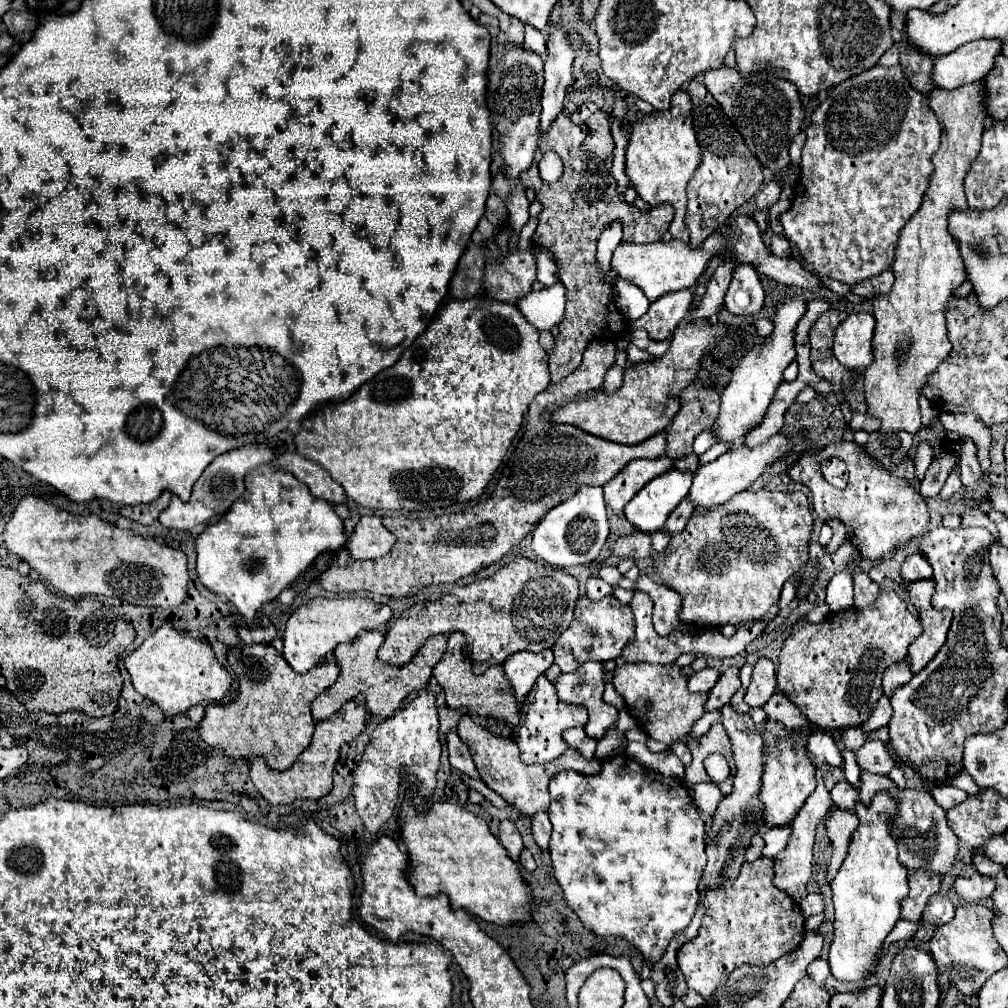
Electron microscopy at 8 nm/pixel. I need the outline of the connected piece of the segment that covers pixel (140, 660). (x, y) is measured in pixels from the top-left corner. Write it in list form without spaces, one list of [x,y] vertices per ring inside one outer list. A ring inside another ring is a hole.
[[[163,624],[151,634],[127,660],[125,668],[131,674],[133,686],[139,694],[153,700],[167,716],[183,714],[195,704],[209,704],[221,700],[231,688],[229,672],[217,662],[209,644],[191,638],[183,630]]]

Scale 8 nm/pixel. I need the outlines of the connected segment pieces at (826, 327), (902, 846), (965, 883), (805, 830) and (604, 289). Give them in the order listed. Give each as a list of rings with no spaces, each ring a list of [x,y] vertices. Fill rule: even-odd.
[[[829,308],[827,312],[823,312],[819,316],[819,320],[813,322],[811,330],[809,330],[809,344],[811,344],[811,366],[813,370],[827,378],[829,382],[841,386],[841,390],[845,390],[843,384],[851,386],[855,382],[853,376],[849,376],[849,370],[843,368],[837,358],[833,356],[833,332],[835,328],[847,318],[847,312],[839,310],[839,308]]]
[[[861,772],[861,788],[859,796],[863,804],[871,804],[871,798],[877,792],[889,792],[893,800],[897,800],[897,816],[893,818],[893,838],[897,840],[899,860],[905,864],[909,876],[921,868],[929,868],[939,874],[947,874],[955,862],[959,840],[953,830],[947,826],[947,812],[935,802],[931,792],[927,790],[911,790],[911,788],[897,788],[895,782],[888,776]]]
[[[975,866],[967,868],[963,876],[955,880],[955,892],[967,900],[967,902],[977,902],[983,898],[989,898],[995,890],[995,880],[989,876],[981,876]]]
[[[815,770],[815,778],[817,778],[817,788],[815,792],[807,798],[805,806],[801,808],[801,812],[797,814],[797,818],[793,820],[793,836],[789,838],[789,844],[785,846],[785,852],[781,852],[781,856],[775,858],[775,878],[773,884],[777,884],[777,888],[789,892],[789,896],[793,896],[797,902],[801,902],[807,896],[805,884],[811,878],[811,862],[813,862],[813,844],[815,844],[815,832],[817,832],[817,824],[829,814],[829,808],[833,806],[831,802],[831,794],[827,792],[825,784],[823,784],[823,776],[821,770]]]
[[[561,112],[553,122],[553,128],[541,136],[535,152],[535,162],[527,172],[521,174],[521,184],[533,186],[537,198],[543,204],[543,210],[539,214],[539,224],[533,234],[533,242],[553,252],[559,268],[559,280],[567,288],[565,316],[557,326],[559,332],[555,334],[555,348],[549,352],[551,382],[557,382],[577,370],[577,366],[581,364],[581,356],[591,340],[605,338],[617,342],[629,334],[627,328],[629,320],[617,310],[613,298],[613,284],[617,272],[609,272],[609,276],[605,276],[595,260],[597,240],[605,230],[605,226],[613,222],[621,222],[623,226],[621,242],[645,244],[645,242],[659,242],[661,236],[669,230],[669,224],[673,220],[673,208],[669,204],[659,206],[659,210],[647,210],[647,212],[629,206],[617,190],[617,182],[611,174],[611,164],[583,150],[583,140],[587,136],[589,136],[587,126],[573,124],[569,114]],[[547,150],[557,152],[565,164],[563,176],[551,186],[541,182],[539,168],[537,168],[541,156]]]

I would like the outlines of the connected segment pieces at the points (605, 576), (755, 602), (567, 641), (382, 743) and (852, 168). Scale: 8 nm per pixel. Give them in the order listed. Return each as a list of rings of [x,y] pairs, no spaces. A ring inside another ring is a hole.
[[[603,562],[599,564],[599,578],[601,580],[605,580],[607,584],[611,584],[611,586],[617,586],[617,582],[623,578],[623,574],[617,570],[617,568],[613,568],[613,566],[605,566]]]
[[[745,490],[745,492],[739,492],[737,496],[733,496],[733,500],[727,500],[723,506],[717,506],[715,510],[711,512],[695,512],[689,520],[689,524],[685,526],[683,532],[679,534],[673,534],[669,546],[655,556],[655,572],[659,574],[659,578],[663,580],[663,584],[667,584],[669,588],[677,590],[679,596],[683,598],[683,606],[681,606],[681,620],[693,624],[693,626],[699,626],[699,628],[707,628],[707,626],[713,626],[713,628],[721,628],[725,624],[733,624],[733,626],[739,626],[739,624],[745,624],[745,622],[753,622],[753,620],[761,620],[769,608],[779,600],[779,594],[781,594],[781,588],[783,584],[809,560],[809,552],[807,552],[807,546],[809,546],[809,538],[811,538],[811,526],[813,526],[813,518],[811,518],[811,512],[809,512],[809,502],[807,502],[807,496],[803,492],[769,492],[769,490],[759,490],[759,492],[751,492],[751,490]]]
[[[581,596],[575,606],[573,622],[553,646],[555,664],[561,668],[561,672],[575,672],[583,662],[589,660],[595,662],[615,660],[621,656],[623,648],[633,640],[633,636],[635,636],[633,612],[627,604],[621,604],[613,596],[605,596],[597,602],[589,600],[587,596]]]
[[[421,692],[411,704],[403,710],[395,712],[395,716],[383,720],[373,732],[371,740],[365,748],[361,764],[357,764],[353,772],[353,788],[351,794],[355,796],[355,810],[365,826],[363,840],[371,844],[375,834],[387,824],[395,812],[395,804],[399,802],[399,790],[411,788],[423,800],[429,800],[435,790],[437,782],[437,768],[441,758],[441,742],[439,742],[439,718],[435,696],[429,692]]]
[[[875,66],[859,76],[853,76],[841,84],[837,84],[835,88],[829,90],[827,98],[823,100],[823,104],[813,112],[811,116],[811,124],[809,128],[805,130],[807,134],[807,140],[805,140],[805,146],[803,146],[803,164],[801,164],[801,176],[795,184],[795,198],[791,202],[791,208],[783,214],[779,214],[779,224],[783,226],[785,230],[785,236],[789,240],[793,240],[801,252],[803,252],[803,258],[819,272],[819,274],[825,274],[833,280],[839,280],[843,284],[857,284],[857,282],[863,282],[879,272],[883,272],[885,268],[891,268],[893,260],[895,260],[895,246],[897,246],[897,240],[899,240],[899,232],[901,228],[909,222],[909,218],[919,210],[921,202],[923,202],[923,196],[925,196],[925,190],[929,186],[929,176],[933,172],[933,166],[931,166],[931,156],[935,154],[935,150],[939,148],[939,140],[941,140],[941,128],[939,128],[939,122],[937,122],[937,116],[933,114],[933,110],[929,108],[929,102],[927,98],[917,92],[909,80],[905,80],[905,74],[903,74],[903,68],[901,66],[893,66],[893,68],[885,68],[885,66]]]

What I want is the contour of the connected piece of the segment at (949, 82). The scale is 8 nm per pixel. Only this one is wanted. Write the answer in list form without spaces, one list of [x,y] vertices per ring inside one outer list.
[[[975,40],[963,44],[949,56],[935,58],[933,82],[939,88],[959,88],[983,80],[993,68],[993,60],[1001,54],[1003,40]]]

